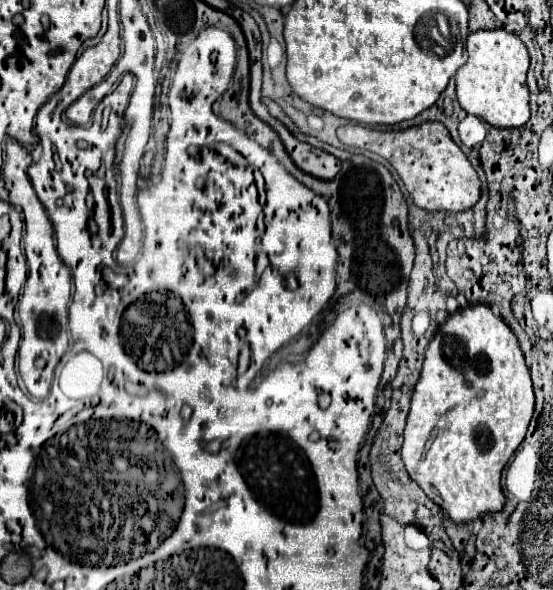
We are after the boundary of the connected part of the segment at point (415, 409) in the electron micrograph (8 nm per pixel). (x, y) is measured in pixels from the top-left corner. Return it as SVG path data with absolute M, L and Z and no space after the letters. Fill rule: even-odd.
M477 303L459 309L441 325L425 351L421 377L415 385L405 427L403 463L409 477L455 523L467 523L487 513L501 511L505 505L501 473L525 439L533 407L535 399L529 367L525 365L513 331L487 305Z

